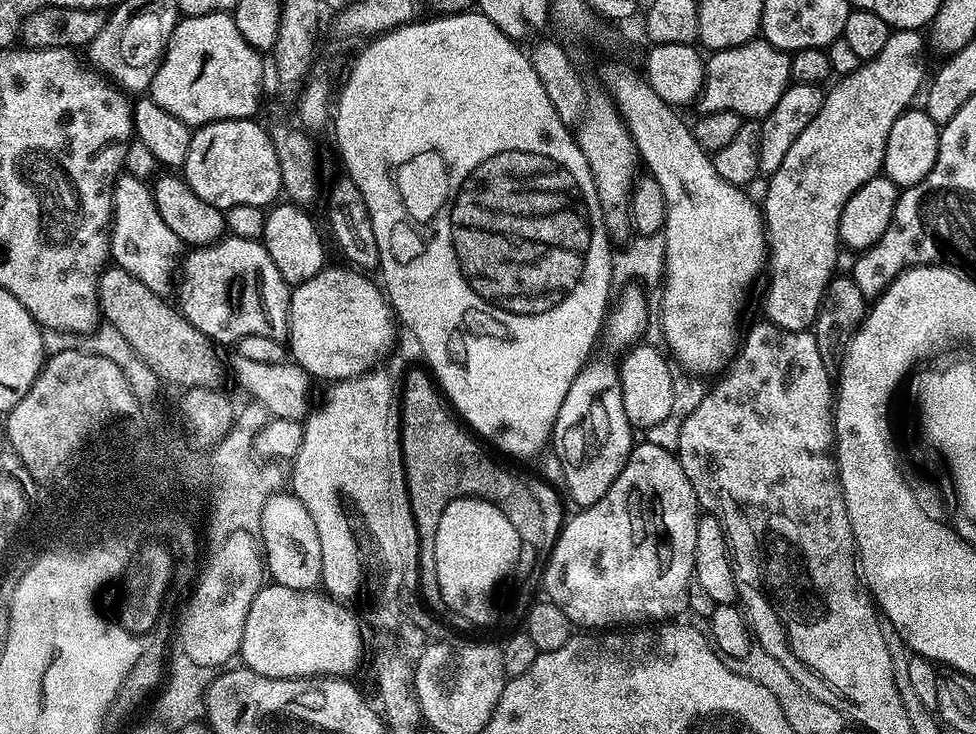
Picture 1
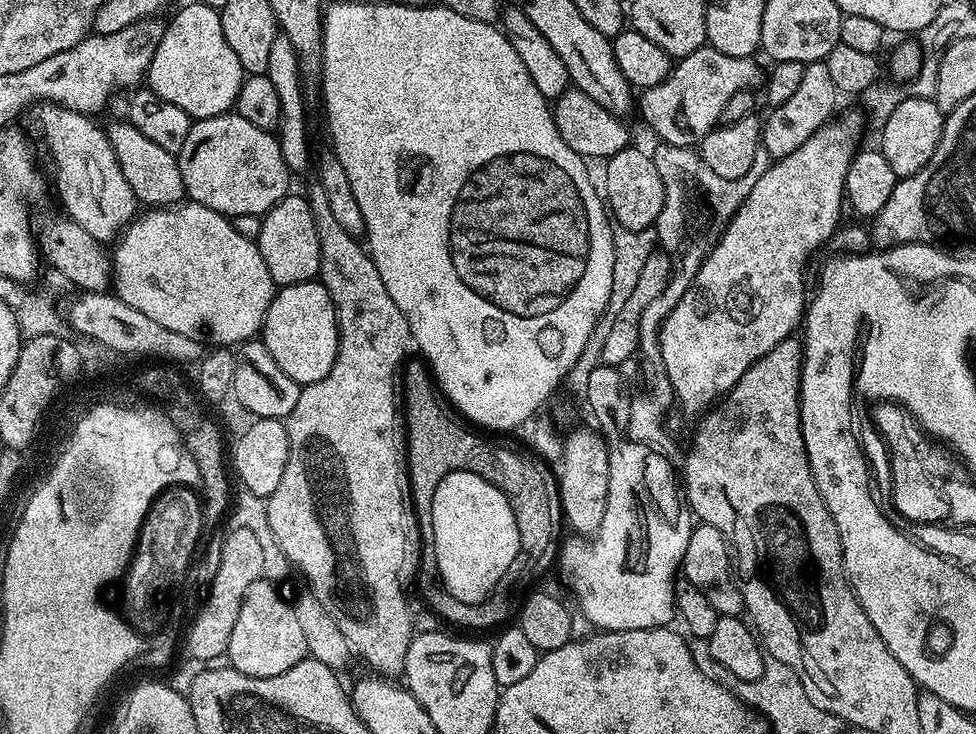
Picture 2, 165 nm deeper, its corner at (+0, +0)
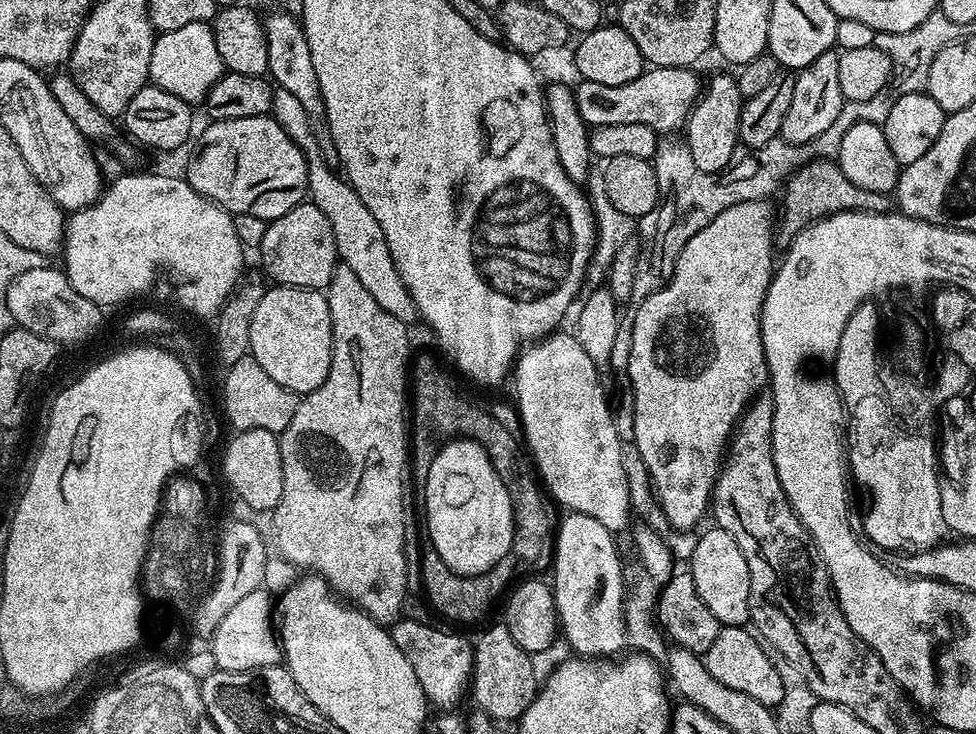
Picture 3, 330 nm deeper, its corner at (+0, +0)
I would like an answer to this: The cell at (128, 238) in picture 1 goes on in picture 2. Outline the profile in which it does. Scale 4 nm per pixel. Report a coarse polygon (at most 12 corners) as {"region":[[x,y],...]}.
{"region":[[41,103],[67,219],[112,242],[138,201],[103,127]]}

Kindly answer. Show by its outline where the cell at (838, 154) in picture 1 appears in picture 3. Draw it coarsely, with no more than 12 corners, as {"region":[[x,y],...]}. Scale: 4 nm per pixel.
{"region":[[738,202],[634,314],[634,442],[676,528],[748,405],[774,208]]}

